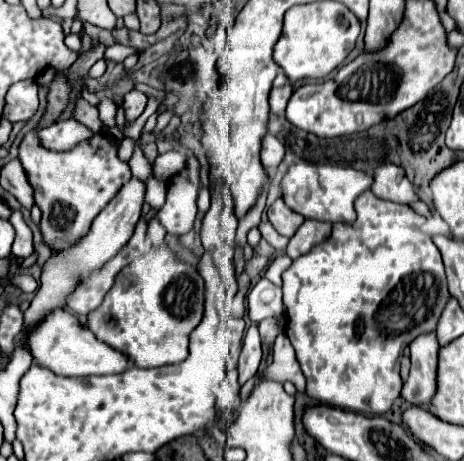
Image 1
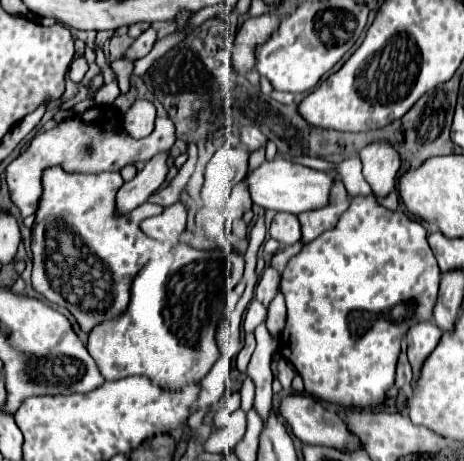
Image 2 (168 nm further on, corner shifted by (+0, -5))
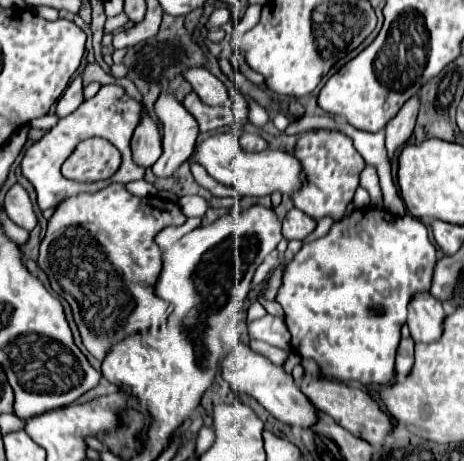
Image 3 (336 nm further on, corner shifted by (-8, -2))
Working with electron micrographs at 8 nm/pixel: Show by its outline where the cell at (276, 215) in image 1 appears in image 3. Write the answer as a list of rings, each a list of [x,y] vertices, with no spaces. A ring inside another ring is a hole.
[[[292,208],[282,222],[282,236],[286,240],[304,240],[314,228],[316,228],[316,222],[312,218],[308,218],[304,212]]]

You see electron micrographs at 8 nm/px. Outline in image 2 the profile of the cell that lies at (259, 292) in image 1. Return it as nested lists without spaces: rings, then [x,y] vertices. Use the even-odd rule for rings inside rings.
[[[252,299],[244,313],[244,321],[242,321],[244,331],[254,331],[264,321],[264,317],[266,317],[266,307],[262,303],[258,303],[256,299]]]

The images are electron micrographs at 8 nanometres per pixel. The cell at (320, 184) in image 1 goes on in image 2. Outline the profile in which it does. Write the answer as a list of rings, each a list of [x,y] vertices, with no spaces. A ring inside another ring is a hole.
[[[272,159],[264,161],[258,169],[250,171],[246,177],[248,193],[254,205],[260,205],[262,209],[274,209],[274,211],[286,211],[286,213],[302,213],[308,209],[318,209],[328,203],[332,179],[324,171],[316,171],[286,159]]]

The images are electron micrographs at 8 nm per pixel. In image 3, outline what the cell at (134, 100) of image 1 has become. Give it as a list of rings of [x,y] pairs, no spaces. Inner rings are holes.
[[[142,108],[142,118],[140,118],[140,124],[138,128],[134,130],[134,136],[132,136],[132,156],[134,160],[148,168],[152,166],[160,154],[162,154],[162,146],[160,146],[160,126],[156,122],[156,118],[152,118],[146,108]]]

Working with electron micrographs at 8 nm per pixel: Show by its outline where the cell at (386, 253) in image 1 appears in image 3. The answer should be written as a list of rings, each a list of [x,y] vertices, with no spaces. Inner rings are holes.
[[[360,208],[360,210],[352,210],[348,216],[344,216],[340,222],[334,222],[330,232],[310,244],[304,244],[300,248],[300,252],[294,256],[294,260],[286,266],[284,272],[284,282],[278,290],[278,304],[284,308],[284,318],[286,318],[286,326],[292,334],[292,350],[300,356],[300,358],[310,358],[318,364],[320,368],[320,376],[330,378],[330,380],[338,380],[338,382],[348,382],[348,380],[356,380],[364,386],[386,386],[392,382],[394,374],[396,374],[396,350],[400,344],[400,330],[406,324],[406,316],[408,316],[408,304],[410,300],[418,294],[418,292],[430,292],[432,286],[432,276],[434,276],[434,266],[438,262],[438,252],[434,248],[434,244],[428,238],[428,230],[426,226],[406,214],[406,216],[396,216],[388,210],[378,210],[378,208]]]

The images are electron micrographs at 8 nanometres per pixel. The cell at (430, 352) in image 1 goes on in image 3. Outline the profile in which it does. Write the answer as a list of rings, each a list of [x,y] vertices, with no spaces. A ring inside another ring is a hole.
[[[418,294],[416,300],[408,306],[408,328],[414,342],[432,344],[444,332],[444,318],[446,312],[432,294]]]

